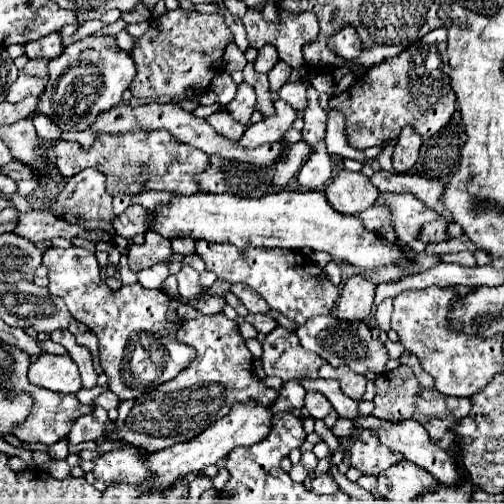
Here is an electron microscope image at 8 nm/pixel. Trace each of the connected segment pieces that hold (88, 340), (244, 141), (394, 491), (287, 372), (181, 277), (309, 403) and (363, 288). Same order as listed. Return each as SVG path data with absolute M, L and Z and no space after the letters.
M90 330L77 335L76 340L80 346L86 346L92 355L95 372L100 375L103 373L99 360L99 341L97 336Z
M276 100L276 118L262 118L258 124L250 124L238 142L246 150L258 148L262 144L274 144L286 134L296 116L298 112L292 110L292 106Z
M398 462L378 476L376 490L388 500L410 500L436 484L438 480L426 470L412 466L412 462Z
M274 328L262 344L262 368L268 376L278 376L282 382L300 380L308 376L310 380L318 378L318 370L324 362L316 352L306 350L296 334L286 328Z
M182 264L182 270L176 274L176 278L178 278L178 292L182 298L192 298L202 290L198 282L198 272L188 264Z
M308 392L306 394L306 404L304 408L308 410L308 416L314 418L314 420L324 420L328 416L328 412L332 410L328 398L324 398L322 394L318 392Z
M360 276L348 278L346 284L342 286L342 294L336 304L336 316L340 320L350 320L350 322L366 320L372 312L374 290L376 290L376 284L360 278Z

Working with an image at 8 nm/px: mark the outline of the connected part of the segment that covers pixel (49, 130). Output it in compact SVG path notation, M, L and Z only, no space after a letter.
M34 112L32 122L34 122L34 128L36 128L36 132L38 132L40 138L46 138L46 140L58 140L60 134L62 134L62 130L60 130L46 114L42 114L42 112Z

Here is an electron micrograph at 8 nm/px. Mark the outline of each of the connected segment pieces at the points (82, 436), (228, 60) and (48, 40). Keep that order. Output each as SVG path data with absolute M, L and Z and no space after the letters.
M94 406L90 414L86 416L80 416L70 434L68 434L68 444L70 446L76 446L80 442L86 442L86 440L98 440L98 438L104 438L106 434L106 428L108 428L108 412L100 406Z
M230 42L226 46L226 54L224 54L224 70L234 72L234 70L242 70L244 66L246 66L244 52L234 42Z
M48 34L40 40L34 40L34 42L28 42L26 46L26 56L28 58L44 58L44 60L50 60L50 58L56 58L60 52L62 52L62 40L58 34Z

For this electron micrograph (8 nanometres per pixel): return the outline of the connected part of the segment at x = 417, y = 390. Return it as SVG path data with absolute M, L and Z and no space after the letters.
M398 366L394 370L388 370L382 376L378 376L374 384L376 384L376 396L374 396L372 416L384 418L384 420L414 418L426 428L432 442L436 442L444 450L452 448L452 444L456 440L456 424L460 422L460 418L468 416L468 412L472 408L470 398L446 396L446 394L440 394L438 390L428 390L428 388L420 386L420 382L416 380L410 366Z

